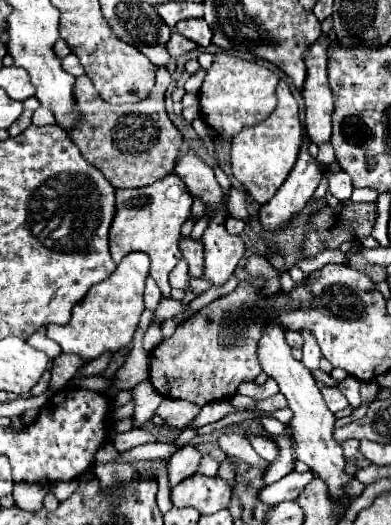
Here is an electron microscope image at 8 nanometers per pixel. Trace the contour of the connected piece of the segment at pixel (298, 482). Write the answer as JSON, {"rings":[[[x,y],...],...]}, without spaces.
{"rings":[[[290,472],[288,476],[284,476],[282,480],[270,484],[270,486],[264,486],[260,488],[260,502],[264,502],[266,506],[272,506],[272,504],[278,504],[278,502],[284,502],[284,500],[294,500],[296,494],[300,494],[300,490],[314,478],[312,472]]]}

